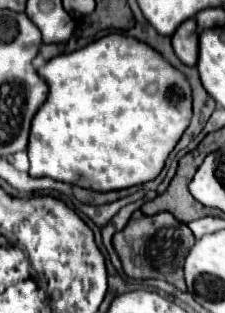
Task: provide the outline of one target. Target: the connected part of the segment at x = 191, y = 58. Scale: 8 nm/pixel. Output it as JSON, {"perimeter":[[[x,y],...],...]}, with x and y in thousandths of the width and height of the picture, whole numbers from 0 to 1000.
{"perimeter":[[[836,61],[764,112],[764,157],[782,182],[836,214],[871,208],[880,195],[880,99],[871,93],[880,93],[871,67]]]}

